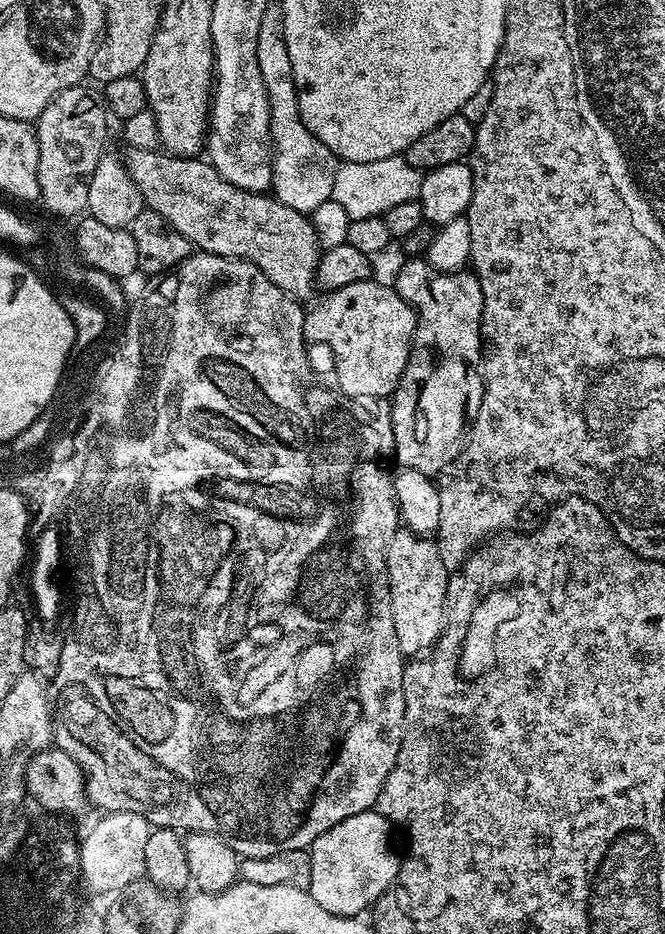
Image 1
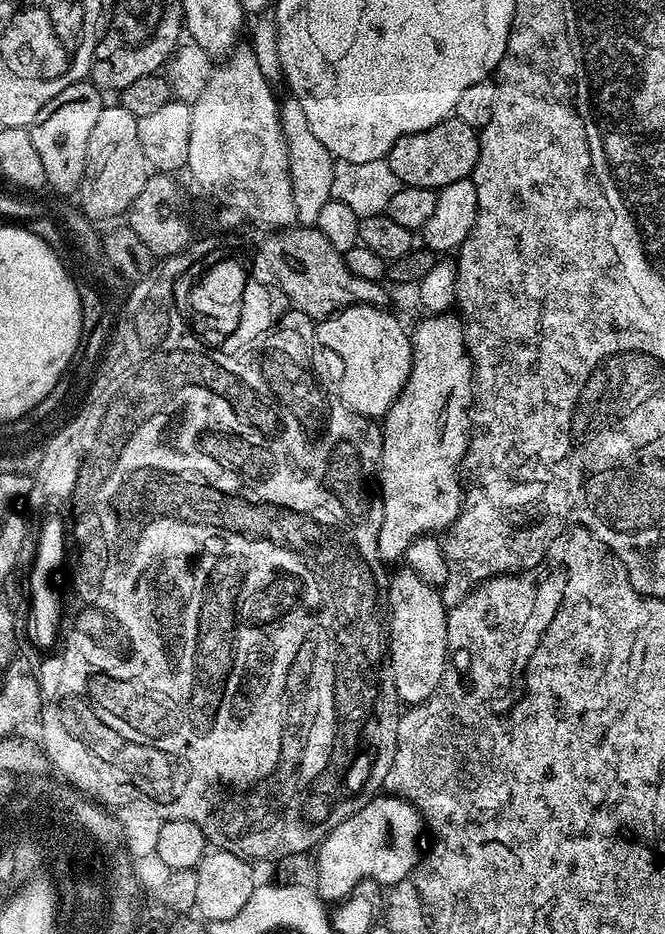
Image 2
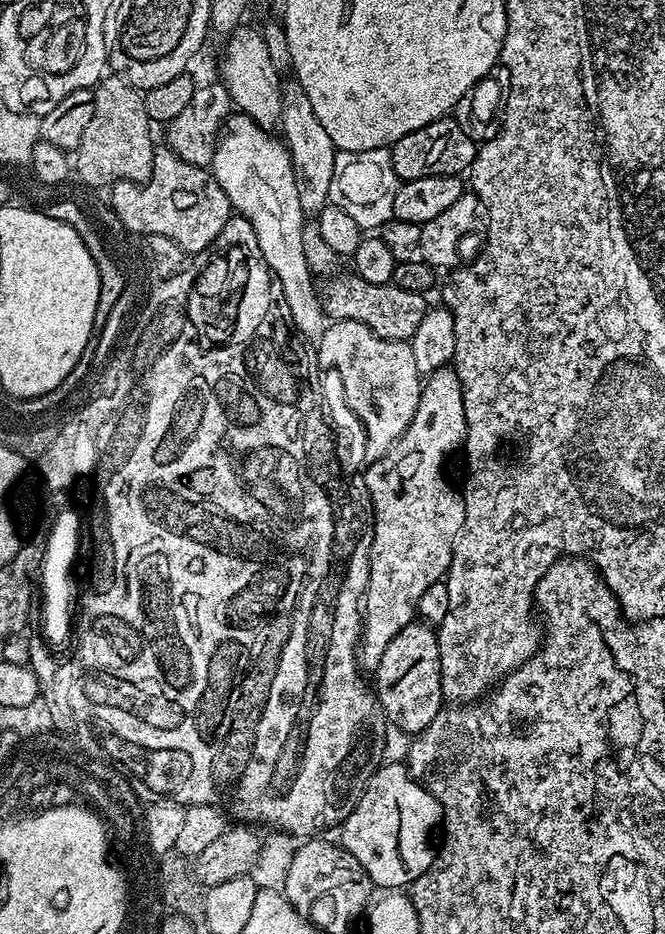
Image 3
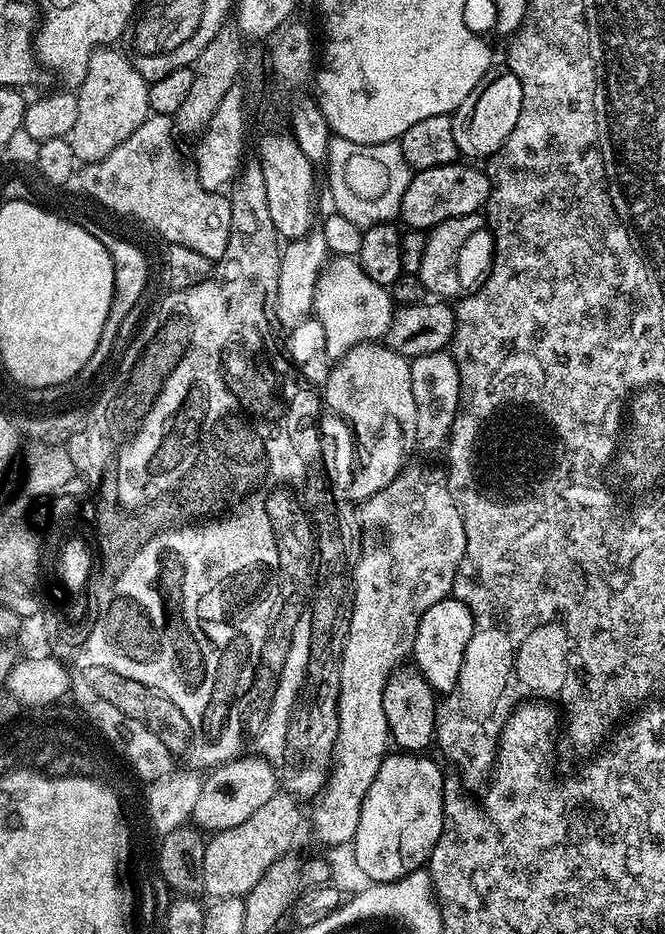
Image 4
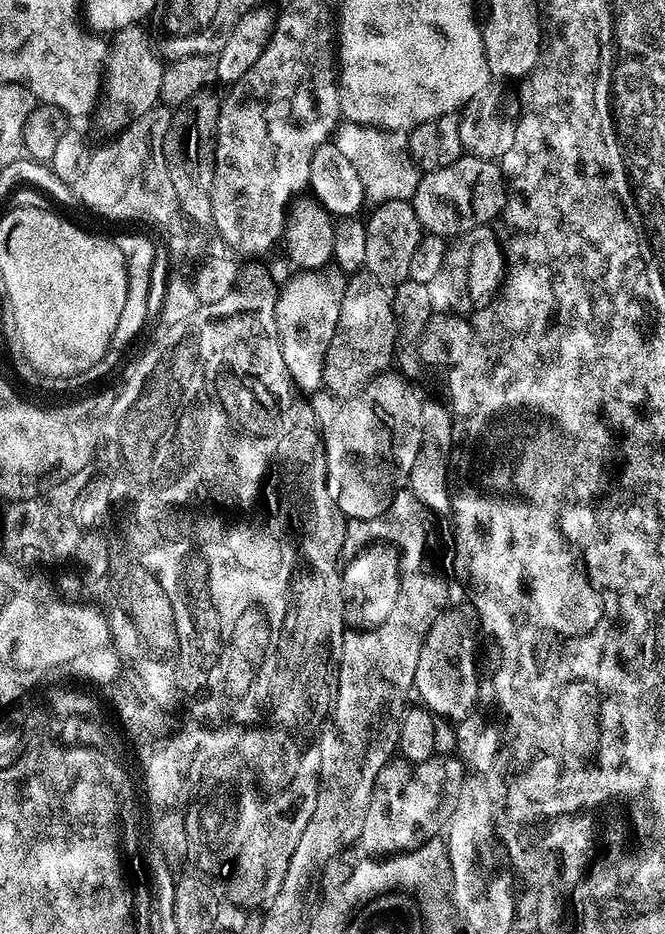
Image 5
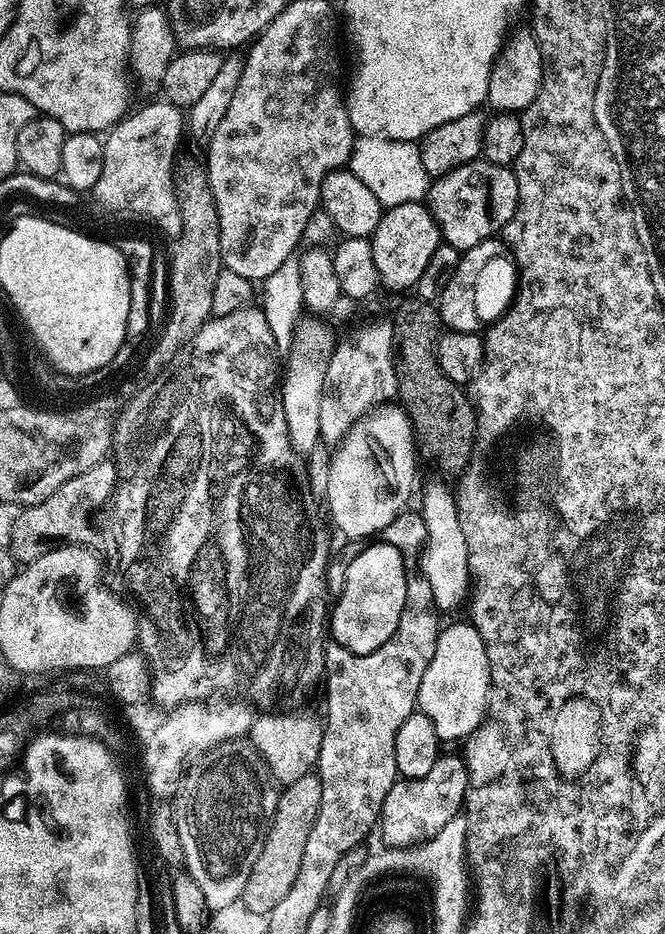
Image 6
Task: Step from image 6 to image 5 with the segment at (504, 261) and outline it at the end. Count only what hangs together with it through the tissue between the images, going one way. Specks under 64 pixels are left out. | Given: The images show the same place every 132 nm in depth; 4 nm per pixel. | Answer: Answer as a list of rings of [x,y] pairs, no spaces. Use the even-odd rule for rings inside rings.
[[[488,226],[475,228],[462,233],[455,242],[447,245],[444,261],[427,285],[433,313],[451,312],[457,316],[467,317],[477,306],[488,304],[493,296],[497,295],[497,281],[484,280],[495,270],[496,264],[498,268],[498,257],[502,252],[497,233],[491,232],[492,230]],[[471,276],[477,276],[480,280],[471,280]]]

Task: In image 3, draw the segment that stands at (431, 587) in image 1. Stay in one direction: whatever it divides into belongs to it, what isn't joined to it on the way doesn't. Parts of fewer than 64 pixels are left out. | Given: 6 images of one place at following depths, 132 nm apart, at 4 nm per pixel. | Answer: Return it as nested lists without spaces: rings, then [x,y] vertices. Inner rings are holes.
[[[427,623],[407,624],[386,646],[382,662],[378,662],[374,673],[374,691],[380,701],[380,711],[400,732],[419,734],[426,731],[430,722],[442,711],[442,702],[446,697],[442,691],[442,671],[440,669],[440,651],[436,641],[436,632]]]

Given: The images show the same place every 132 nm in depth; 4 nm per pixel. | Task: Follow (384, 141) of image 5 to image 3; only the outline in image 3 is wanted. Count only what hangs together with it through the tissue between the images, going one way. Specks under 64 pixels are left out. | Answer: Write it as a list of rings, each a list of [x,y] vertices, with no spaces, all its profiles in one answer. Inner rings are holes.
[[[388,148],[337,151],[328,203],[338,206],[338,210],[346,210],[362,230],[379,230],[387,220],[393,219],[394,194],[398,194],[401,183],[394,174],[392,154]]]

